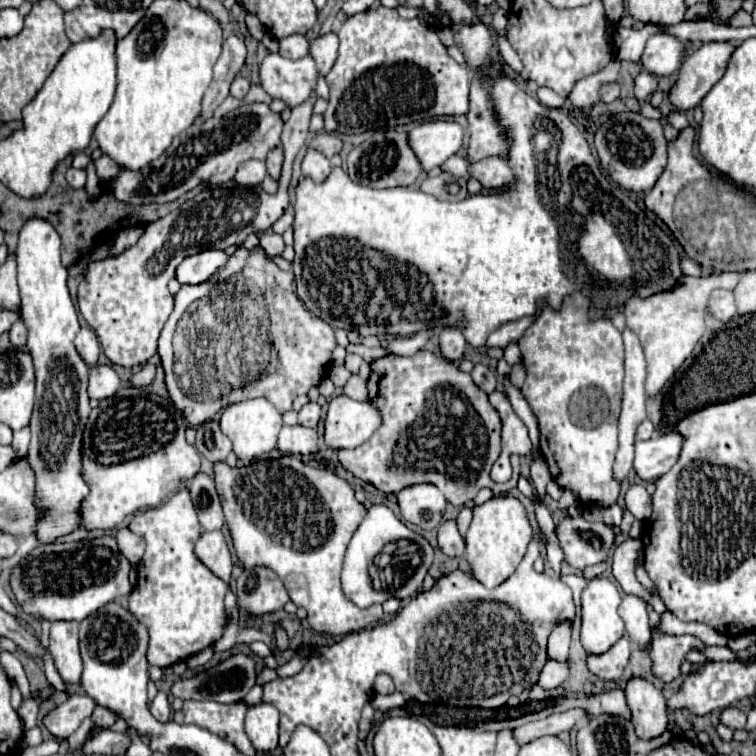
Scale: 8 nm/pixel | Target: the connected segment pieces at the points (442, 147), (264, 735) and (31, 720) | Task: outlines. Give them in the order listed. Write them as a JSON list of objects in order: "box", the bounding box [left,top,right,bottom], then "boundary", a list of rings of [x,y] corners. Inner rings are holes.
[{"box":[409,121,463,171],"boundary":[[[429,121],[409,133],[409,145],[425,171],[439,167],[463,145],[463,127],[457,121]]]},{"box":[245,703,279,753],"boundary":[[[267,703],[249,707],[245,717],[245,733],[257,753],[275,751],[279,739],[279,711]]]},{"box":[19,697,39,731],"boundary":[[[37,697],[25,699],[25,701],[21,703],[21,707],[19,707],[19,717],[21,717],[21,721],[23,721],[25,731],[37,725],[37,721],[35,721],[35,713],[37,713],[37,709],[39,709],[39,699],[37,699]]]}]

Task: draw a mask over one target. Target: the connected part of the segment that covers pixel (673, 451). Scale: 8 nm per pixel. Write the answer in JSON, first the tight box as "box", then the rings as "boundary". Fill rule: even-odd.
{"box":[633,431,685,481],"boundary":[[[677,431],[635,443],[633,469],[643,481],[655,481],[665,475],[679,459],[685,437]]]}

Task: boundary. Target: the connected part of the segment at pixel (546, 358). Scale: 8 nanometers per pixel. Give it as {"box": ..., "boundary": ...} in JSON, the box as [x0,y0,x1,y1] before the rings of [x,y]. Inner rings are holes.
{"box":[519,293,623,507],"boundary":[[[575,293],[571,297],[565,299],[563,303],[563,309],[561,311],[555,311],[551,307],[545,307],[543,313],[535,319],[535,323],[525,331],[525,335],[521,337],[519,341],[519,347],[521,347],[521,355],[523,355],[523,363],[525,363],[525,369],[527,369],[527,381],[525,385],[521,387],[521,393],[525,397],[525,401],[529,403],[529,407],[533,409],[537,421],[539,421],[539,431],[541,431],[541,455],[551,471],[551,477],[557,481],[557,485],[561,489],[569,489],[575,493],[577,501],[581,505],[601,505],[601,507],[611,507],[617,503],[617,497],[619,497],[619,491],[621,491],[621,481],[617,481],[613,477],[613,459],[615,459],[615,451],[617,451],[617,417],[619,417],[619,409],[621,409],[621,395],[623,395],[623,339],[621,339],[621,333],[613,327],[613,323],[609,319],[597,319],[593,323],[587,321],[587,311],[589,311],[589,301],[581,295],[581,293]],[[595,381],[603,381],[603,389],[605,395],[609,395],[609,415],[605,415],[605,421],[597,423],[597,427],[577,427],[573,423],[573,419],[569,419],[569,395],[573,395],[573,391],[577,391],[577,387],[585,387],[585,383],[593,383],[595,387]]]}

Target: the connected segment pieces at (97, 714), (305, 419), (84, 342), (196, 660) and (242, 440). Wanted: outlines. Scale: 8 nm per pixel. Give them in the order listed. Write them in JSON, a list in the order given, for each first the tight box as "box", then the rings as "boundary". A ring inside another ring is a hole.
[{"box":[91,707,117,729],"boundary":[[[95,707],[91,719],[93,719],[93,729],[109,729],[115,723],[117,715],[105,707]]]},{"box":[299,401,321,427],"boundary":[[[309,401],[301,411],[299,411],[299,425],[303,427],[317,427],[321,417],[321,407],[313,401]]]},{"box":[75,327,99,367],"boundary":[[[83,327],[77,337],[75,337],[75,347],[77,347],[77,353],[81,355],[81,359],[93,367],[99,359],[99,341],[97,341],[97,335],[89,329],[89,327]]]},{"box":[187,647,213,669],"boundary":[[[207,647],[207,649],[199,651],[197,655],[193,655],[191,659],[187,659],[187,667],[189,667],[189,669],[195,669],[195,667],[199,667],[199,665],[205,665],[211,657],[213,657],[213,647]]]},{"box":[219,397,283,461],"boundary":[[[263,397],[247,399],[247,401],[225,407],[219,423],[221,423],[221,431],[233,441],[233,453],[241,461],[249,461],[273,451],[277,447],[277,435],[283,425],[281,413]]]}]

